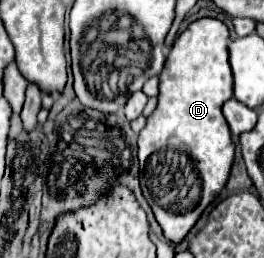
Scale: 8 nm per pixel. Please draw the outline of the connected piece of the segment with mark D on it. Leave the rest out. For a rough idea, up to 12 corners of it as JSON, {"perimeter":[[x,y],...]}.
{"perimeter":[[192,22],[138,134],[140,184],[180,242],[234,144],[228,26]]}

